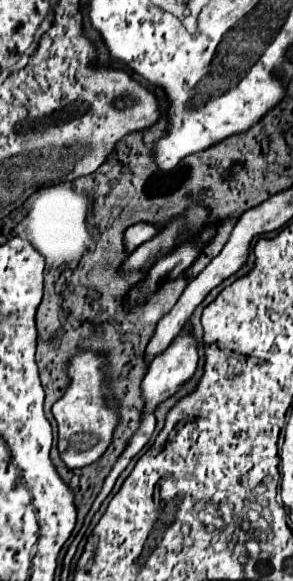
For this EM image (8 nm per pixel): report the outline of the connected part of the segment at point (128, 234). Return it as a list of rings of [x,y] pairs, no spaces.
[[[140,222],[136,226],[130,226],[126,232],[124,232],[124,248],[128,250],[128,254],[138,248],[142,242],[146,240],[152,240],[154,236],[158,234],[158,226],[152,226],[148,222]]]

